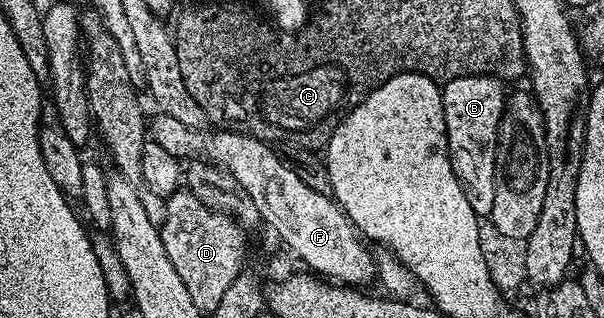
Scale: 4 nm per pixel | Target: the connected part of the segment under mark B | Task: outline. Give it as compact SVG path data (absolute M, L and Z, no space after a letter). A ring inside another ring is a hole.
M458 77L446 82L441 89L447 154L451 160L453 175L457 175L461 191L465 191L465 199L469 199L469 207L473 207L480 219L490 218L493 211L493 195L497 195L497 135L508 98L503 89L504 82L498 77Z

